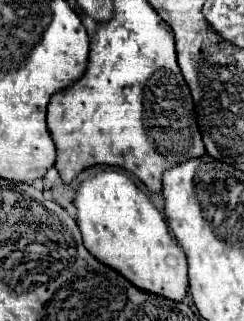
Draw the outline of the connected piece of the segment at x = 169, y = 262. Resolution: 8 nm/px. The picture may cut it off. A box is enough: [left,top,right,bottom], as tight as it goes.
[74,170,188,302]

